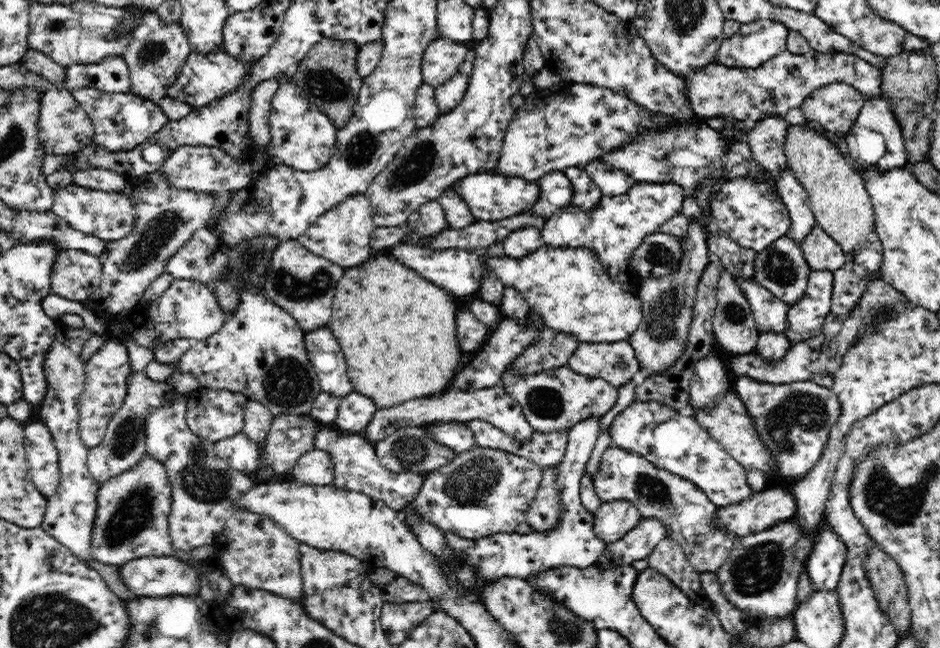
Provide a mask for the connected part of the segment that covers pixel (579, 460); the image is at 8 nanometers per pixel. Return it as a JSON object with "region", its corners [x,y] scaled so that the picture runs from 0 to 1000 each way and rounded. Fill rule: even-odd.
{"region":[[[628,642],[624,648],[619,648],[616,654],[609,657],[606,665],[603,665],[603,691],[600,707],[593,722],[591,733],[593,759],[597,765],[597,781],[599,781],[596,806],[591,809],[591,813],[587,813],[584,819],[568,819],[564,824],[548,821],[528,823],[515,827],[515,830],[509,833],[491,830],[482,821],[473,823],[473,840],[484,852],[485,863],[490,864],[497,873],[501,873],[501,880],[505,886],[505,889],[502,889],[502,894],[505,894],[505,904],[507,907],[516,907],[519,901],[527,900],[528,895],[536,894],[537,890],[553,892],[562,897],[562,892],[568,892],[574,883],[590,881],[591,877],[626,877],[626,873],[631,873],[636,864],[639,852],[643,852],[643,846],[646,844],[646,838],[636,832],[631,819],[633,796],[619,779],[619,772],[617,770],[617,741],[619,741],[619,735],[623,728],[626,707],[628,707],[630,694],[632,694],[638,667],[637,648],[632,642]]]}

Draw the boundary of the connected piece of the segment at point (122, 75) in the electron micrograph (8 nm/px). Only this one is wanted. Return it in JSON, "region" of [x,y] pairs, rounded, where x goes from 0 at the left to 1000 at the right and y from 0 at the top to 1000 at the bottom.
{"region":[[[117,85],[98,99],[76,99],[68,108],[70,123],[61,136],[79,140],[98,134],[109,142],[139,144],[137,105],[130,85]]]}

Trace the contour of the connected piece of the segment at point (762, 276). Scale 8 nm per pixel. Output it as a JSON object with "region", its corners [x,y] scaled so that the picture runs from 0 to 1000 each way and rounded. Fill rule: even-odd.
{"region":[[[832,367],[815,387],[811,387],[803,400],[804,427],[803,435],[821,451],[826,460],[843,474],[855,457],[860,443],[861,424],[865,420],[859,407],[852,380],[847,372]]]}

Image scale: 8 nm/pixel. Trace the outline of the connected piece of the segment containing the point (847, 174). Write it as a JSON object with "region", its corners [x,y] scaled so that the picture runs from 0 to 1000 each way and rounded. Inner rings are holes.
{"region":[[[838,191],[834,228],[839,262],[849,275],[860,298],[862,321],[868,335],[868,346],[874,350],[886,370],[893,373],[900,395],[919,383],[926,373],[926,360],[930,356],[931,319],[923,292],[919,289],[918,272],[911,264],[911,256],[904,244],[898,239],[894,227],[885,221],[879,208],[868,202],[868,198],[860,196],[860,191]]]}

